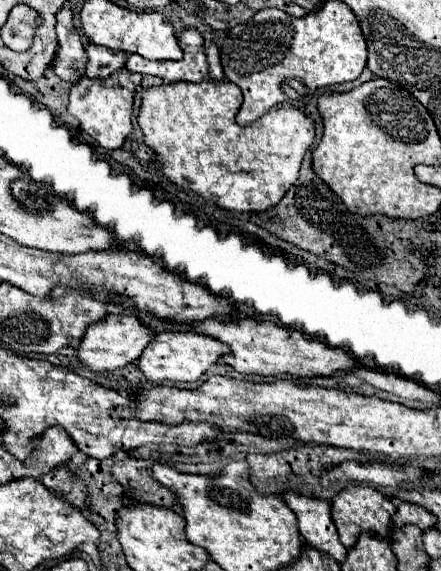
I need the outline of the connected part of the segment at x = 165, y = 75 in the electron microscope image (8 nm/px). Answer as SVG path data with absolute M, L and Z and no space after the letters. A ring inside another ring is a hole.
M186 27L180 37L180 47L184 51L184 59L180 61L148 61L140 55L130 55L136 57L136 67L144 67L144 75L154 75L164 79L166 83L176 83L176 81L202 81L208 77L208 63L204 55L204 39L202 35ZM182 41L192 41L182 45Z

